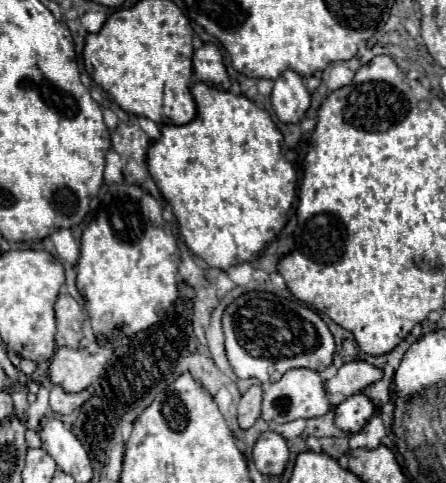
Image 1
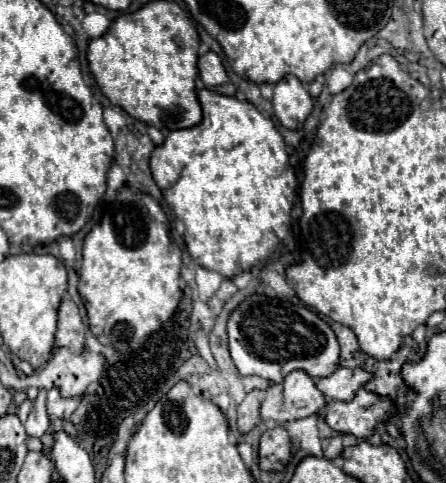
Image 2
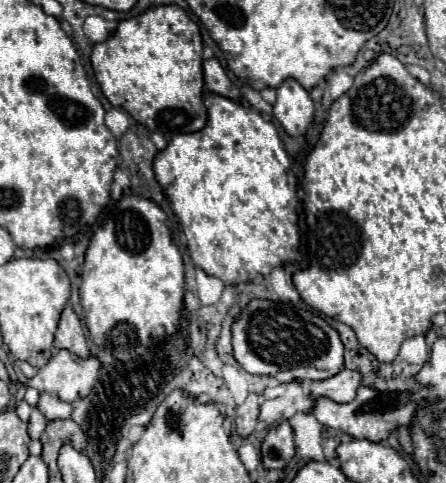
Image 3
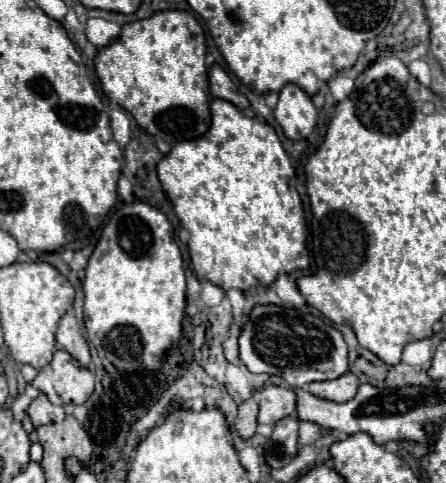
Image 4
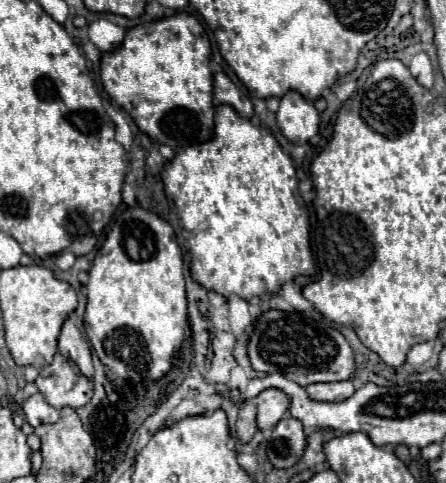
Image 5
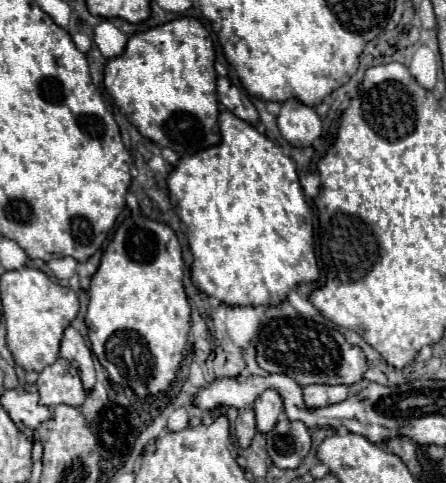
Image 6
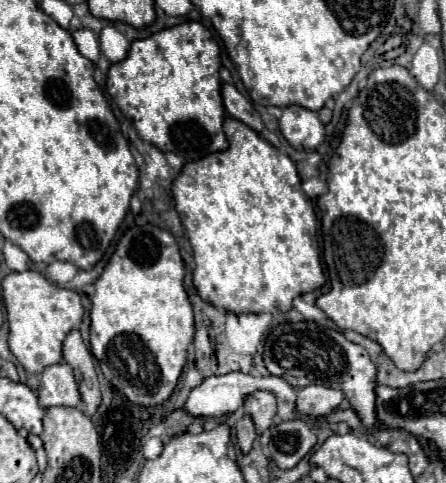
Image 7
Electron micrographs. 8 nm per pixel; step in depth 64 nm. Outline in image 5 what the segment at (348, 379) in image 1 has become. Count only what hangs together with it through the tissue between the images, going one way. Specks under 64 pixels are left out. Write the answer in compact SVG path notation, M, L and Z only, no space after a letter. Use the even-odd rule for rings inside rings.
M352 380L328 382L328 384L310 384L310 386L306 386L306 392L308 392L308 396L312 396L312 400L342 402L354 394L354 386L352 386Z

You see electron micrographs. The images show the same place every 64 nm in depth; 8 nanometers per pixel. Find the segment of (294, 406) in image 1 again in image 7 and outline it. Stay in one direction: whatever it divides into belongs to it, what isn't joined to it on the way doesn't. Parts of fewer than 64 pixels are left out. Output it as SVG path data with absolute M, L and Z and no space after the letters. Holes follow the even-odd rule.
M252 392L252 396L246 396L242 410L244 414L252 416L256 432L264 432L272 426L272 418L276 414L276 398L270 392Z

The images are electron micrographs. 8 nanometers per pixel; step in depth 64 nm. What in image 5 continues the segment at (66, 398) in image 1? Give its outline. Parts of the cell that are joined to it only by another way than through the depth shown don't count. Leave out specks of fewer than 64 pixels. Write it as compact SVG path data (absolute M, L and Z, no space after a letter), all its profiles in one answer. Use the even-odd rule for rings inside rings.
M32 394L28 400L22 402L22 412L24 412L24 418L30 426L38 426L38 424L46 424L46 422L56 422L60 418L58 410L50 404L44 402L44 396L42 394Z

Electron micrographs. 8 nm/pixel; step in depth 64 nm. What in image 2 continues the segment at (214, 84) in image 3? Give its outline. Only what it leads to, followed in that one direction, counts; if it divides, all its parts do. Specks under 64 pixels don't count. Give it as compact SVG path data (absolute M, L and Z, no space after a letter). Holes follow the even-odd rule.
M214 52L202 54L198 60L198 70L200 70L200 80L204 82L204 86L208 90L216 90L216 92L222 92L228 96L236 94L236 90L222 90L224 84L228 82L228 74L226 74L218 54L214 54Z

